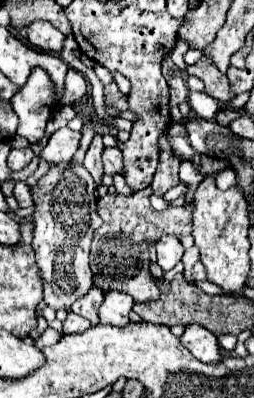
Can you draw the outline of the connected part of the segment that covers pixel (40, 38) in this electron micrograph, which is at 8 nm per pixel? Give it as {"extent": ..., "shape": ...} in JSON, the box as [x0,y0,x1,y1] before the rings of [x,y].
{"extent":[26,20,64,54],"shape":[[[34,20],[34,24],[28,26],[26,38],[34,48],[42,52],[54,52],[54,54],[62,50],[62,42],[64,42],[62,32],[58,32],[50,22],[44,20]]]}

